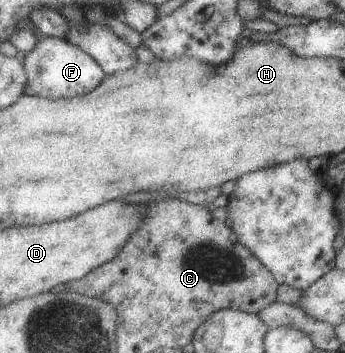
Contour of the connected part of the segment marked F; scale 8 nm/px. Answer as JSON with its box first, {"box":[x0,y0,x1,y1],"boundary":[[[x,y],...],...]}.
{"box":[25,33,107,99],"boundary":[[[38,33],[36,47],[26,54],[28,85],[25,94],[51,99],[77,97],[97,89],[107,77],[105,70],[86,51],[69,40],[50,38]]]}

